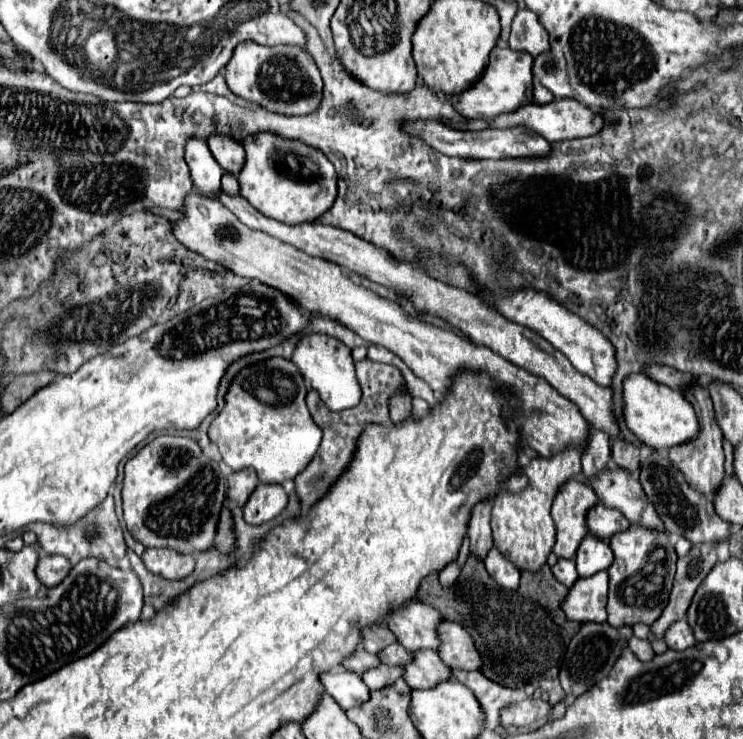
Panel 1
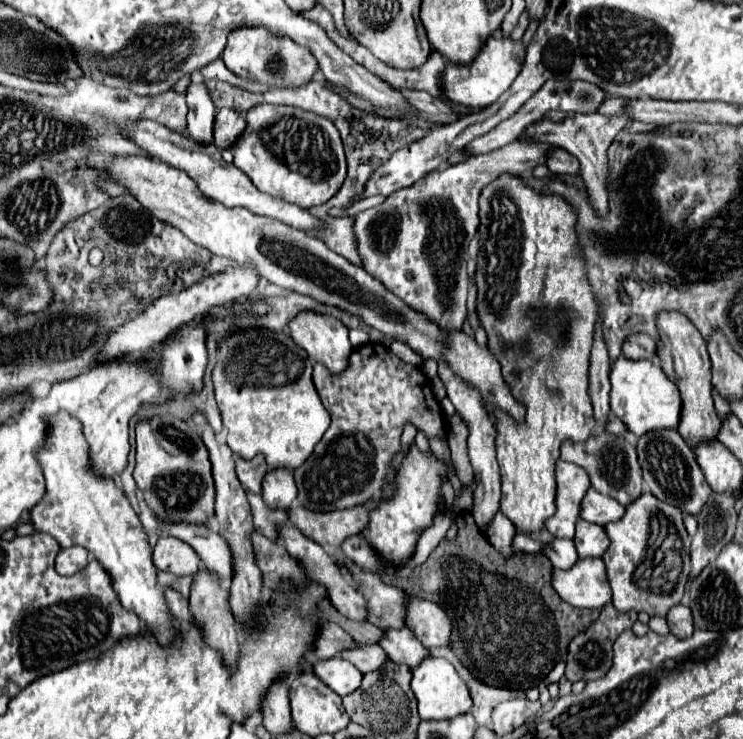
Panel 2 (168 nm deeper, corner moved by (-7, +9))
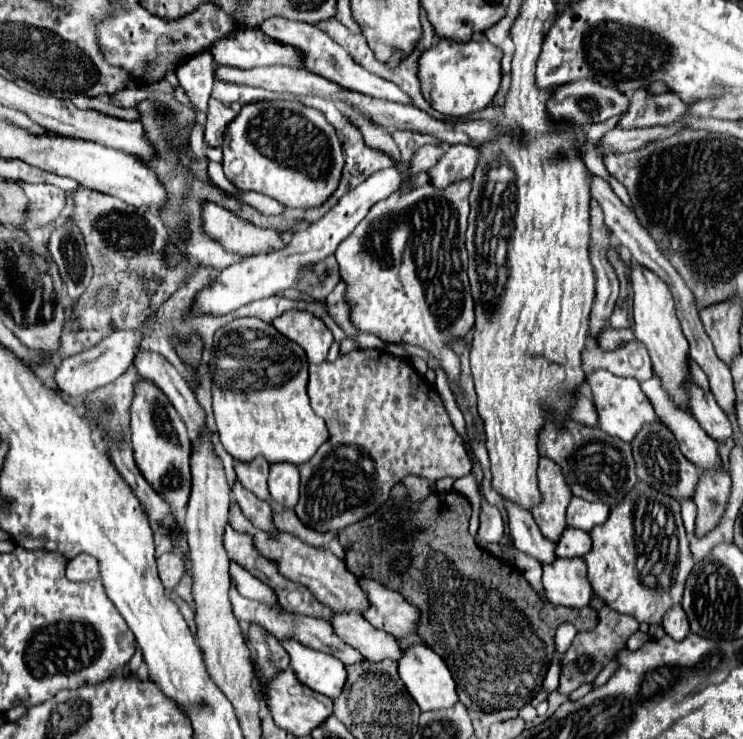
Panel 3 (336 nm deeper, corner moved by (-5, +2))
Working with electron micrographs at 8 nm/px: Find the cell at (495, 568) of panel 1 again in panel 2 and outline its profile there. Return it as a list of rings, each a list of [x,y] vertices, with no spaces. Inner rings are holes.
[[[501,512],[493,516],[493,522],[487,526],[487,540],[495,550],[499,550],[503,556],[511,556],[511,542],[515,536],[515,526],[505,518]]]

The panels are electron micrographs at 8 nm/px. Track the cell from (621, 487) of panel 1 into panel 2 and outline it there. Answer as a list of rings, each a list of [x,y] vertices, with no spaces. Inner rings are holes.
[[[599,434],[599,436],[591,436],[585,444],[583,442],[563,442],[561,444],[561,458],[563,460],[569,460],[577,466],[581,466],[587,474],[589,474],[589,480],[591,480],[591,486],[617,500],[619,504],[627,506],[629,502],[637,500],[637,496],[641,496],[641,466],[637,462],[637,452],[635,452],[635,446],[631,442],[625,442],[627,438],[621,436],[613,436],[613,434]]]

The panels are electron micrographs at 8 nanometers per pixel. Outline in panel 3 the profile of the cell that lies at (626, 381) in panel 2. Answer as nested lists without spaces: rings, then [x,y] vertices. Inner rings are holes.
[[[599,369],[595,373],[591,373],[589,377],[589,385],[593,389],[593,397],[595,397],[595,407],[599,413],[599,427],[613,435],[619,437],[621,441],[631,443],[635,439],[635,435],[641,431],[641,427],[645,423],[661,423],[661,419],[655,415],[649,397],[643,393],[641,383],[633,377],[617,377],[605,369]]]

